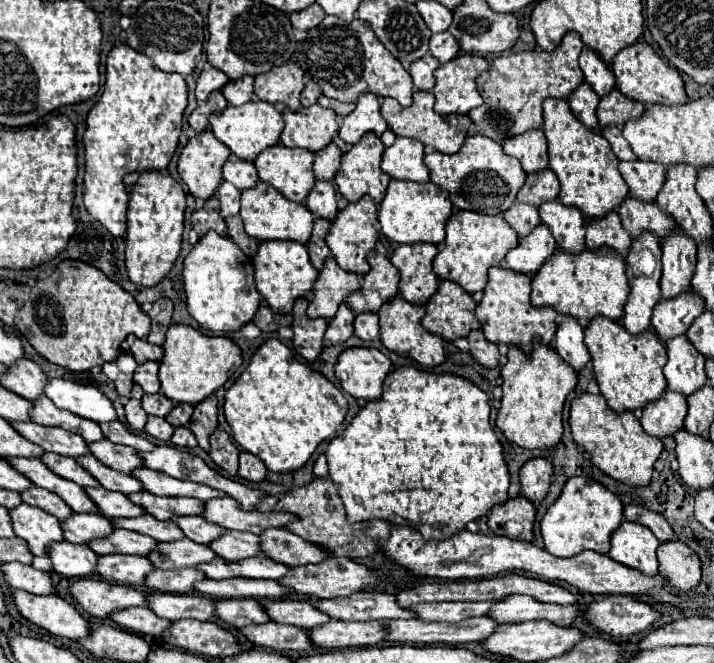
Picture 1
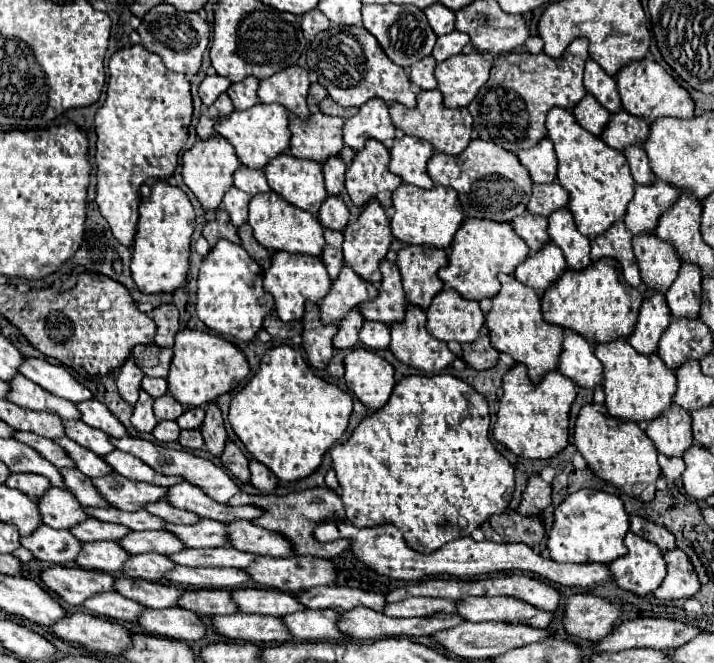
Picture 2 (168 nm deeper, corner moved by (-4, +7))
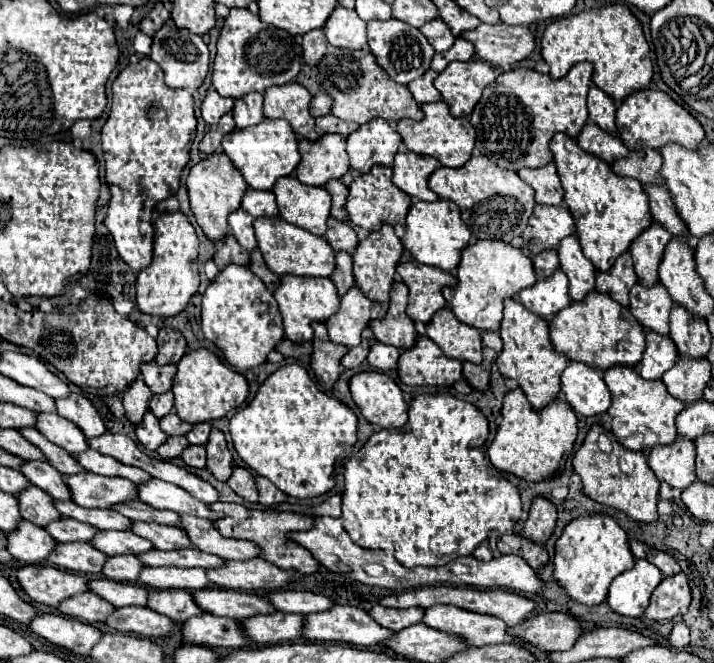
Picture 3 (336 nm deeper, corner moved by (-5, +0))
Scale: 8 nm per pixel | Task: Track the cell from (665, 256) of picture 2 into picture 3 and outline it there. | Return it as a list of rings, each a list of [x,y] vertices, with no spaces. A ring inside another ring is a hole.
[[[636,280],[636,284],[630,288],[630,310],[646,330],[654,330],[666,336],[668,312],[672,304],[674,302],[670,294],[660,280],[650,288],[646,288],[640,280]]]

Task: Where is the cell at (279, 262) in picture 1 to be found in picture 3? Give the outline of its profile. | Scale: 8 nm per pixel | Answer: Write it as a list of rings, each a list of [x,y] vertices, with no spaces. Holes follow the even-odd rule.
[[[282,276],[278,290],[274,290],[274,298],[280,306],[280,314],[284,320],[284,334],[292,342],[312,340],[312,322],[324,322],[338,310],[338,292],[330,278],[316,276]]]

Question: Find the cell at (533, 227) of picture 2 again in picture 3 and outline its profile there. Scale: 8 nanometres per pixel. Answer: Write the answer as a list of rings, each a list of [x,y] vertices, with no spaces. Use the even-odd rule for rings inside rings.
[[[548,248],[534,256],[534,270],[536,270],[538,280],[550,276],[556,268],[558,268],[558,254],[554,248]]]

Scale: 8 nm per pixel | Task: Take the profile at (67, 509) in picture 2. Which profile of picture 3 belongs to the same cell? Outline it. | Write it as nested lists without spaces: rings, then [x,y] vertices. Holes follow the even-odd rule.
[[[26,488],[26,492],[22,492],[18,500],[22,518],[40,528],[46,528],[46,524],[62,518],[62,514],[54,506],[54,498],[48,496],[48,492],[42,492],[42,488]]]

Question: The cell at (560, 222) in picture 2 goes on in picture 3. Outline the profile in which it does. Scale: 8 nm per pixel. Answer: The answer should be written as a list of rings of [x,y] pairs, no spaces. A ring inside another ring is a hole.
[[[574,234],[560,240],[558,256],[560,256],[560,270],[570,280],[570,298],[582,300],[588,292],[594,290],[594,264],[586,260]]]

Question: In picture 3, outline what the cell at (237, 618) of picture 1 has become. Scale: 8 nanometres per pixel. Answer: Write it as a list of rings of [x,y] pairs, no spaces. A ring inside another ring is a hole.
[[[152,590],[148,606],[170,616],[174,622],[186,622],[192,616],[204,614],[194,596],[186,590]]]

